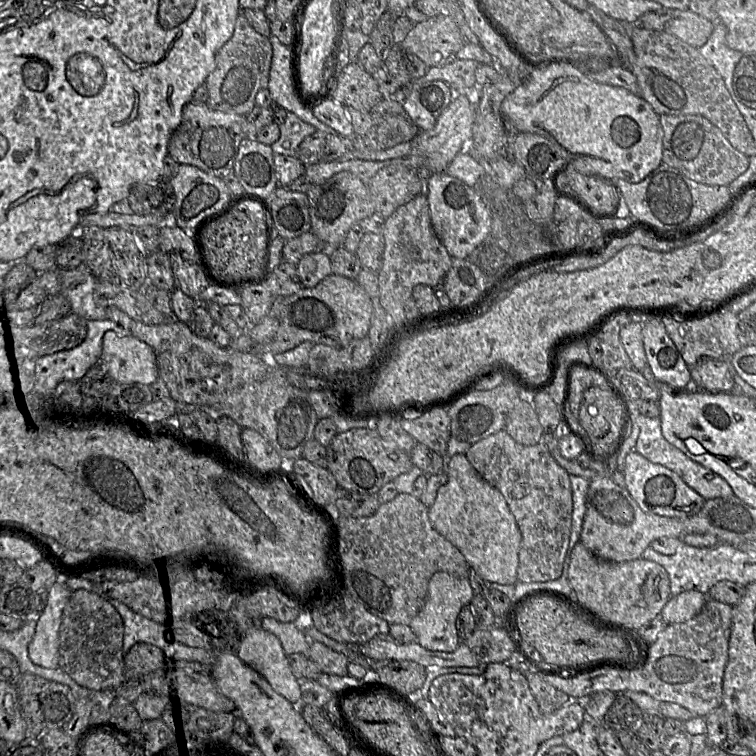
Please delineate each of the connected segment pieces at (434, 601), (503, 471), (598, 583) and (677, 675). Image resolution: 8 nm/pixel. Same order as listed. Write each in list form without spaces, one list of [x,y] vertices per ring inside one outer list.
[[[445,571],[434,573],[428,584],[424,604],[409,624],[417,636],[417,642],[432,651],[456,650],[461,642],[456,628],[456,619],[461,608],[469,604],[473,596],[474,591],[468,578],[457,577]]]
[[[504,429],[473,444],[465,456],[483,479],[502,493],[516,519],[522,535],[517,569],[518,580],[546,582],[559,578],[563,570],[572,524],[573,495],[569,473],[556,462],[543,441],[533,446],[522,445]]]
[[[580,542],[571,552],[568,580],[580,602],[603,618],[634,629],[659,615],[672,597],[669,575],[661,565],[643,558],[621,563],[605,561]]]
[[[708,597],[696,616],[682,623],[667,625],[651,644],[647,663],[639,669],[628,671],[603,668],[572,678],[534,671],[572,699],[601,691],[636,691],[646,693],[656,700],[679,704],[696,716],[706,717],[722,705],[722,681],[728,660],[732,617],[733,606]]]

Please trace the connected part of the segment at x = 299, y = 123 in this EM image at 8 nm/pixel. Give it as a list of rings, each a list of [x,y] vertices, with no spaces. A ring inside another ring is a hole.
[[[287,112],[287,117],[284,123],[279,125],[279,130],[279,139],[270,146],[274,154],[287,156],[297,156],[300,143],[316,131],[314,126],[292,112]]]

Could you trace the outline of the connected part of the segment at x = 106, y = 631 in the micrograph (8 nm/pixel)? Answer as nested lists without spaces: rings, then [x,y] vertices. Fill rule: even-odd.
[[[86,589],[71,591],[59,626],[59,667],[91,691],[117,690],[125,682],[120,668],[123,636],[123,620],[112,604]]]

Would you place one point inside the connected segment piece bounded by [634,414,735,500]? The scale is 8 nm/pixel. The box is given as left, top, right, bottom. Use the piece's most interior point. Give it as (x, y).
(651, 444)

